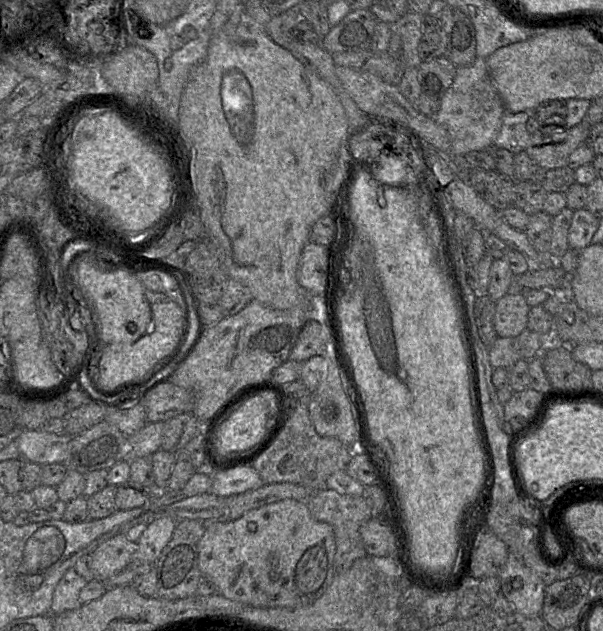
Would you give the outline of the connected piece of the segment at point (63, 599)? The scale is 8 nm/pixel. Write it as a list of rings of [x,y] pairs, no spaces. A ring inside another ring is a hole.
[[[73,568],[68,569],[54,589],[50,614],[58,615],[64,611],[80,607],[80,591],[86,584],[85,578]]]

